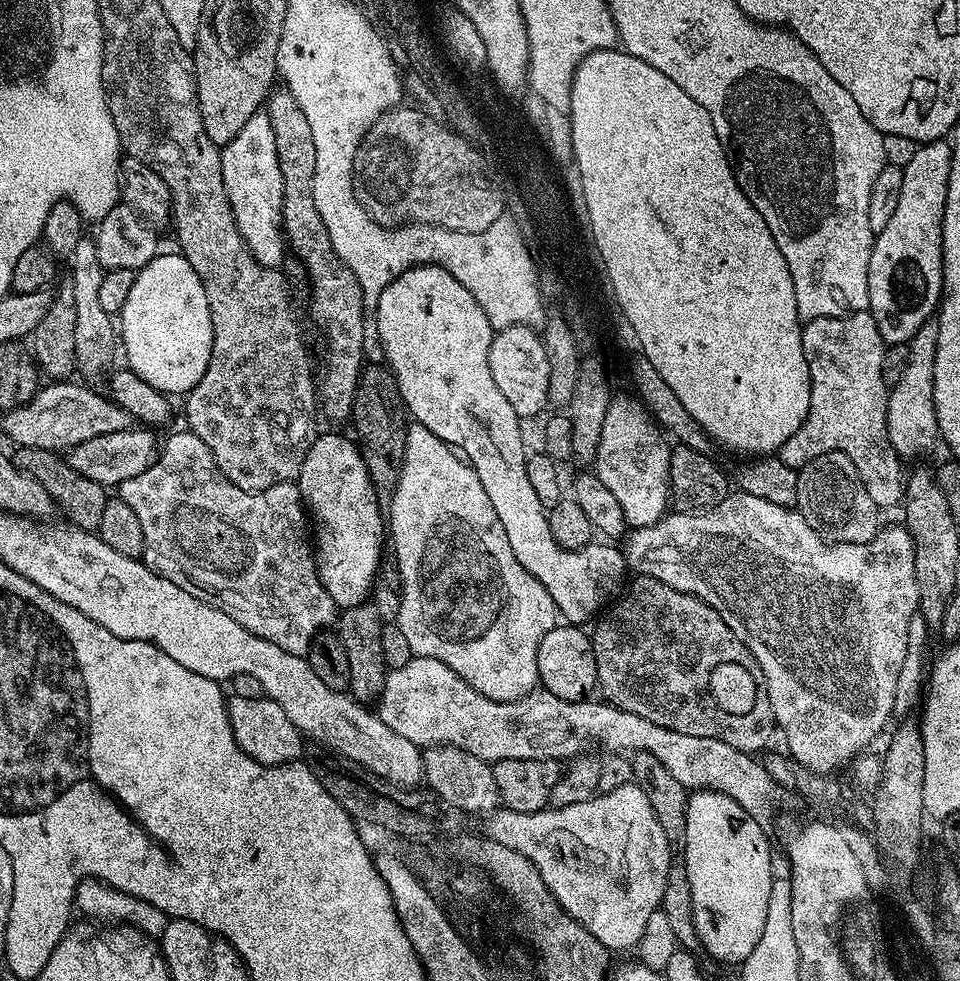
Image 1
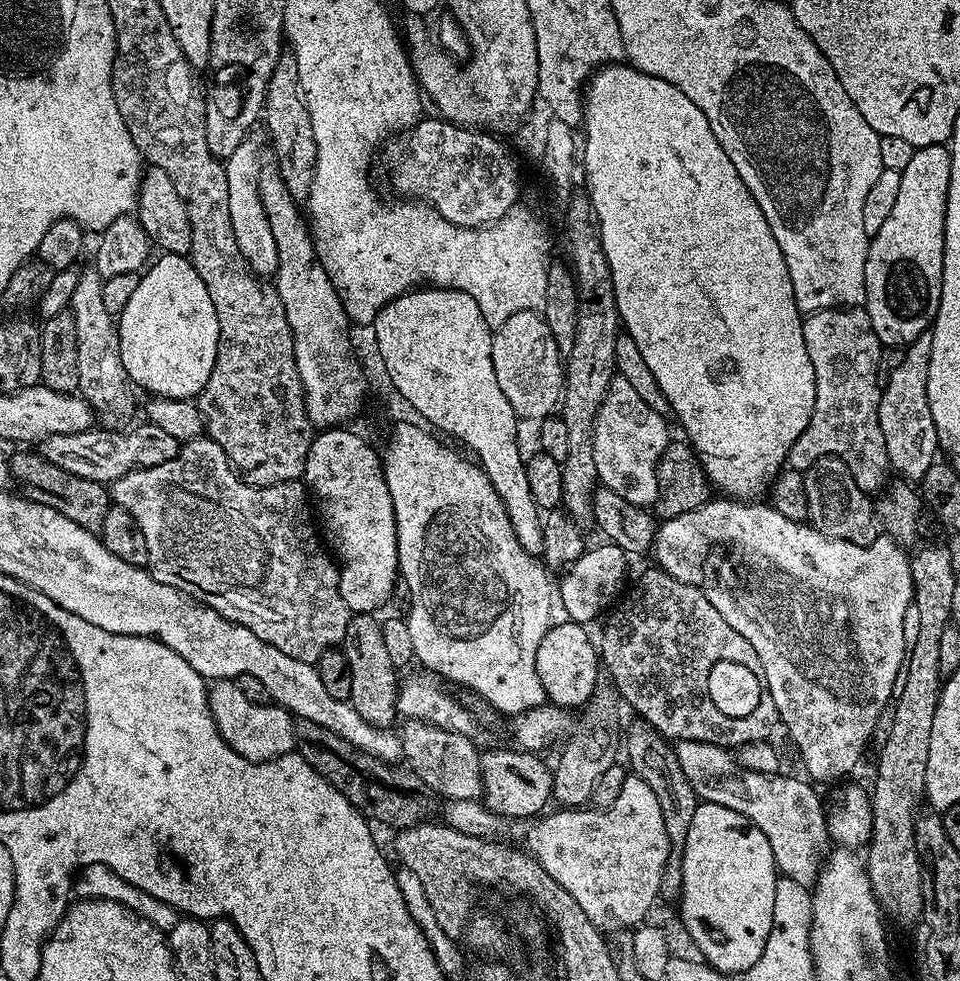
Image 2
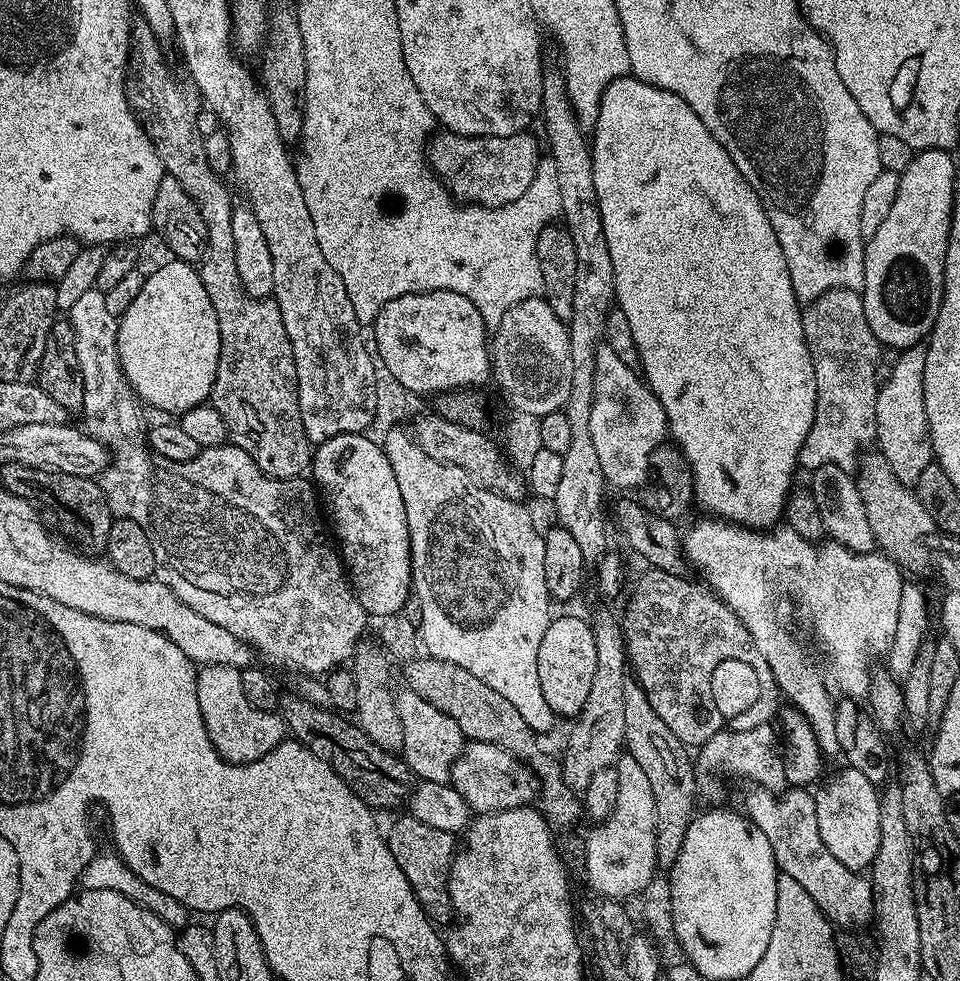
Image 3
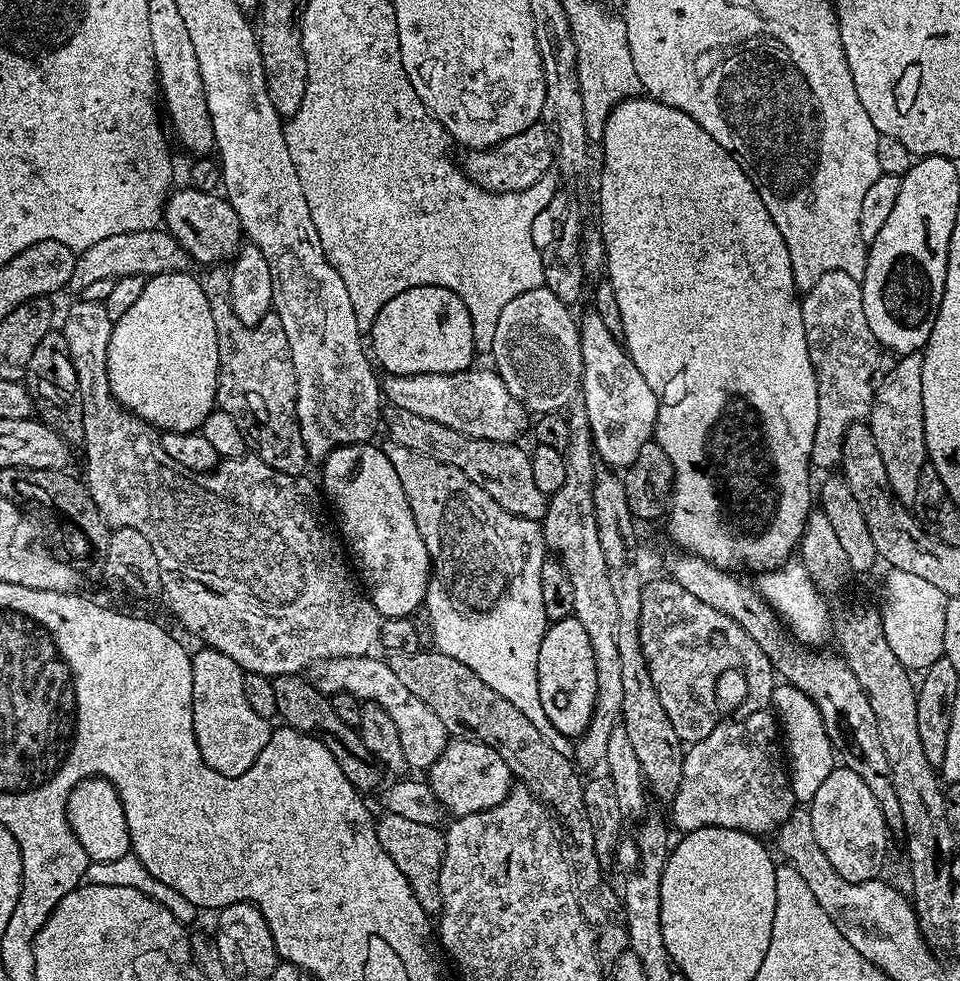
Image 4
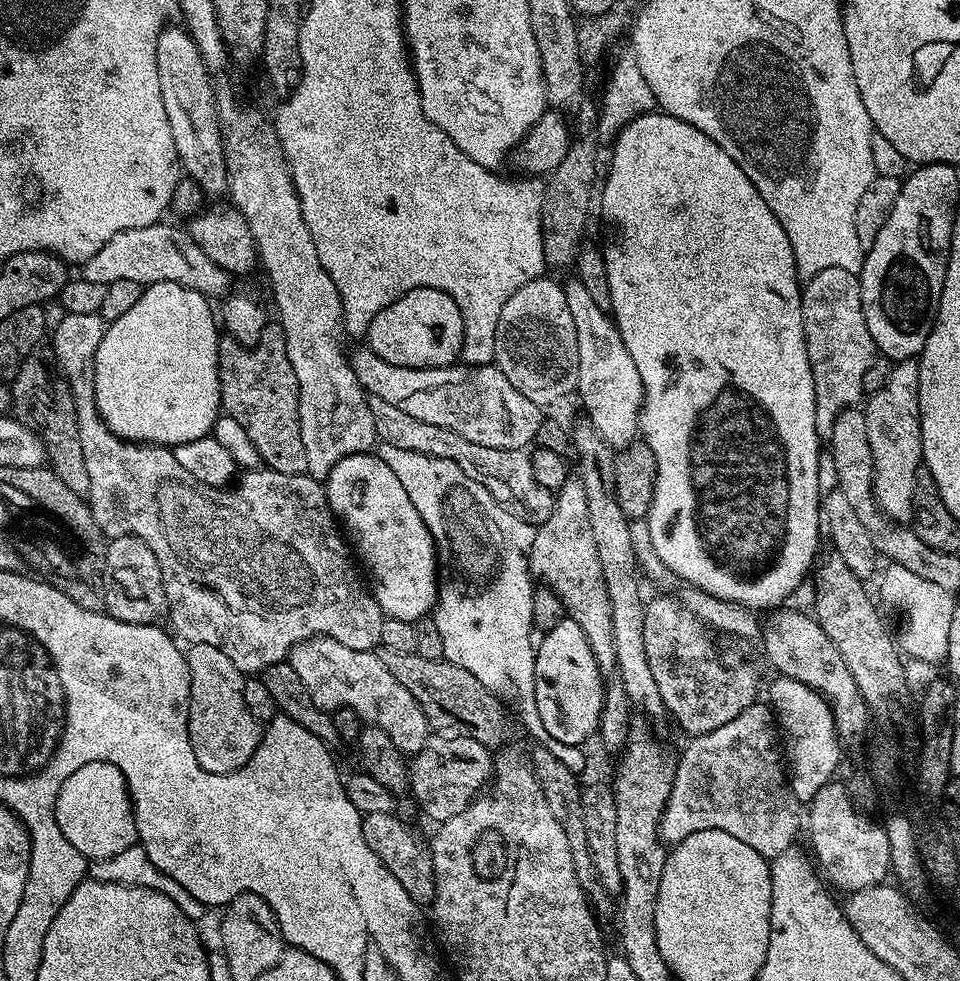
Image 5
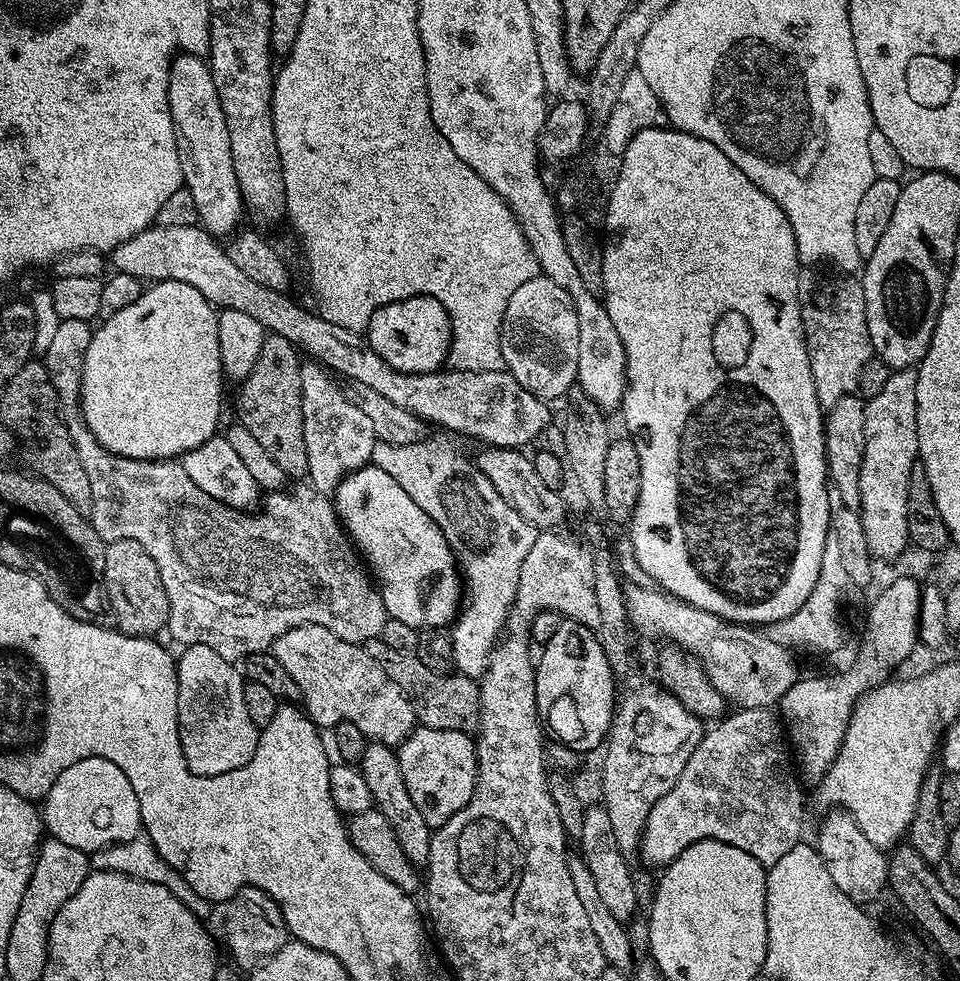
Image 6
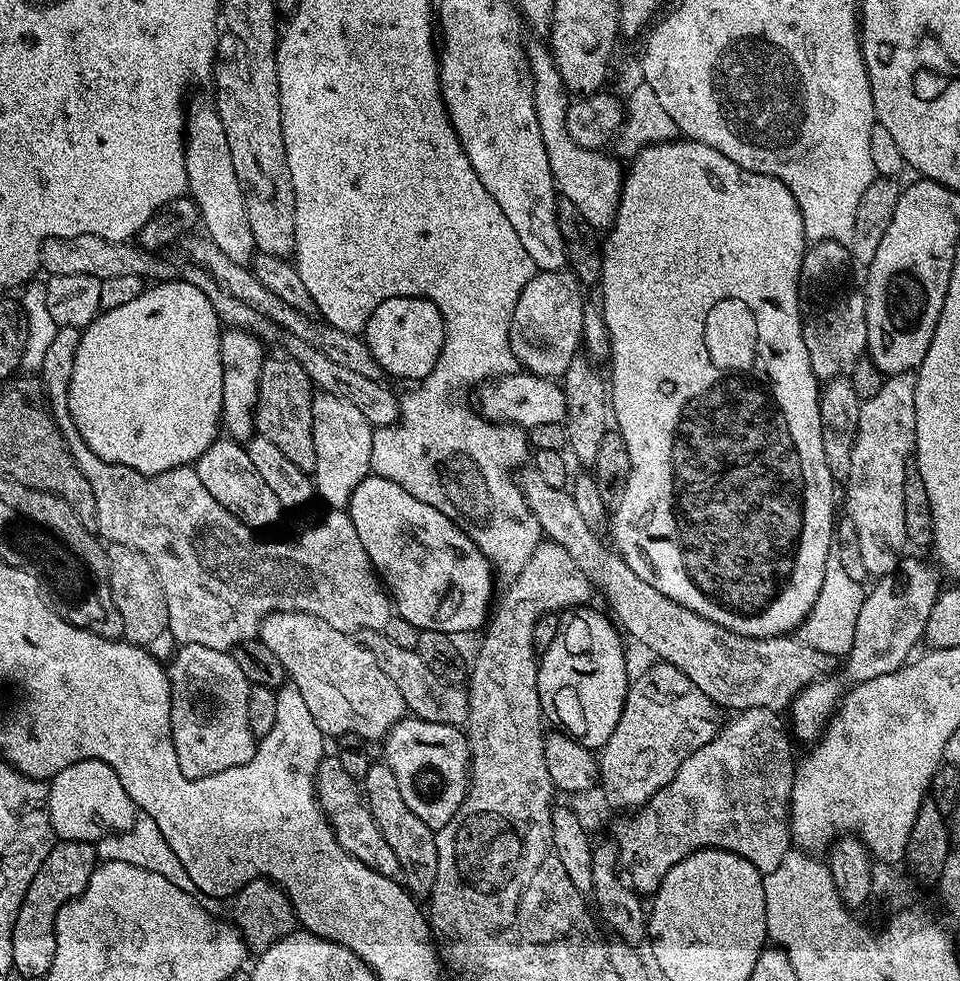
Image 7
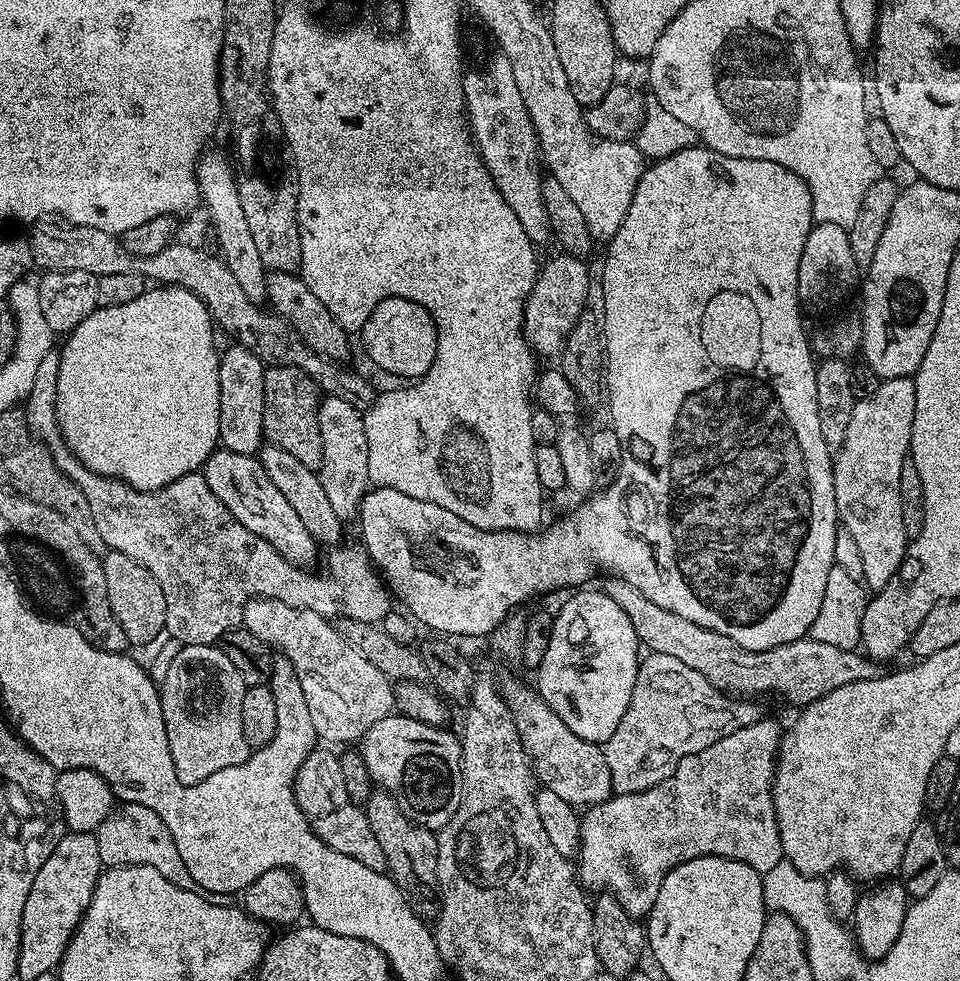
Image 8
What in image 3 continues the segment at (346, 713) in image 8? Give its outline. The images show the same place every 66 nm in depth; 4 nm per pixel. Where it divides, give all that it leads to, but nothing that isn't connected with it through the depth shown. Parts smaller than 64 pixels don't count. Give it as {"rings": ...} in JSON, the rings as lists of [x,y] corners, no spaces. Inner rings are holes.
{"rings":[[[409,690],[397,691],[395,697],[398,718],[402,718],[404,735],[402,759],[411,768],[413,777],[429,780],[435,784],[449,783],[452,767],[466,748],[466,739],[458,722]]]}

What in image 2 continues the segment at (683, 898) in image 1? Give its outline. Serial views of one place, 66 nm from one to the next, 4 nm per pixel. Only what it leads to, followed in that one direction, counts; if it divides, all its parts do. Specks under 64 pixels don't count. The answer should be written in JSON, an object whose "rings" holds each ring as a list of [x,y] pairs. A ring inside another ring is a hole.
{"rings":[[[637,722],[632,729],[626,732],[627,763],[632,763],[631,771],[654,790],[654,798],[658,798],[658,807],[662,810],[662,822],[666,822],[666,838],[670,842],[670,854],[666,858],[666,866],[662,874],[660,895],[666,901],[679,901],[682,890],[682,858],[686,850],[686,834],[690,830],[690,821],[694,818],[694,810],[698,797],[694,786],[683,773],[682,766],[676,757],[676,749],[657,728],[645,722]]]}

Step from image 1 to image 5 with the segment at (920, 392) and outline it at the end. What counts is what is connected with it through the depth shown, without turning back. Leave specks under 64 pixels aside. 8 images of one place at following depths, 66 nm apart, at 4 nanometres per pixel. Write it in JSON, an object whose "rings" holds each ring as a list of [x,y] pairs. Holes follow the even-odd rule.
{"rings":[[[911,359],[901,360],[893,368],[896,369],[885,378],[884,385],[867,397],[862,411],[866,418],[866,438],[870,438],[872,493],[876,505],[889,521],[904,526],[912,519],[914,478],[924,459],[918,402],[920,366]]]}

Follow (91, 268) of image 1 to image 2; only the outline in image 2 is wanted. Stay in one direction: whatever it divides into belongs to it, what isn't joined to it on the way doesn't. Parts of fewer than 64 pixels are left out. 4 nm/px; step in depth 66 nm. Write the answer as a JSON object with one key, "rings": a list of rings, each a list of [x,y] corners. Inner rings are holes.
{"rings":[[[86,270],[80,272],[80,281],[74,288],[70,311],[76,319],[76,329],[78,330],[78,374],[80,375],[79,395],[88,401],[93,413],[98,417],[99,423],[104,426],[112,426],[116,416],[124,420],[128,416],[128,411],[132,408],[133,385],[130,383],[126,370],[122,366],[122,354],[120,353],[120,329],[117,321],[114,319],[114,313],[106,310],[102,302],[102,286],[104,281],[100,279],[95,270]]]}

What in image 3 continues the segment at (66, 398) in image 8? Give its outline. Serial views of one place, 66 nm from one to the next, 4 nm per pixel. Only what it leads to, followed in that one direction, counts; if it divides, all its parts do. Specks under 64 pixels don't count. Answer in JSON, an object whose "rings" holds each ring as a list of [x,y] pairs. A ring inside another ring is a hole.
{"rings":[[[169,259],[169,264],[150,271],[144,277],[144,285],[130,310],[119,317],[118,358],[128,384],[149,409],[183,414],[205,403],[212,395],[212,383],[218,366],[220,335],[214,306],[202,286],[199,271],[185,260]]]}

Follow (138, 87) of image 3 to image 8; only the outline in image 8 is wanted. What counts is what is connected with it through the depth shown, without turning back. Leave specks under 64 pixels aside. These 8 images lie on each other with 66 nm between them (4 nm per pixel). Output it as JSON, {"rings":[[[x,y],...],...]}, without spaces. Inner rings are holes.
{"rings":[[[294,366],[269,367],[264,374],[264,434],[267,443],[287,450],[302,466],[319,469],[322,438],[318,410],[322,393],[318,385]]]}

